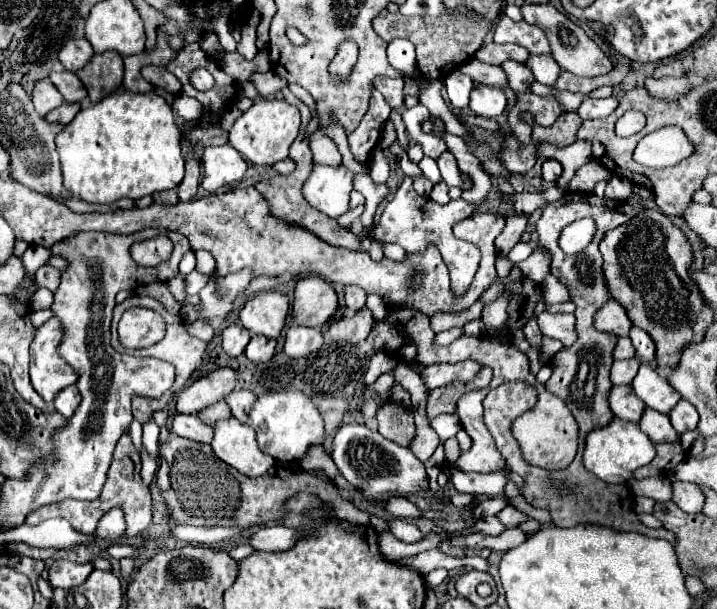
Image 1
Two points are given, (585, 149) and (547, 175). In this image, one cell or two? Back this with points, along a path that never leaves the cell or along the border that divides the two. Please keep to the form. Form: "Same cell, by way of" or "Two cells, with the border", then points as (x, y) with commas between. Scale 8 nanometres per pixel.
Two cells, with the border (545, 159), (556, 158), (560, 162), (560, 165), (562, 165), (562, 176), (555, 183)

